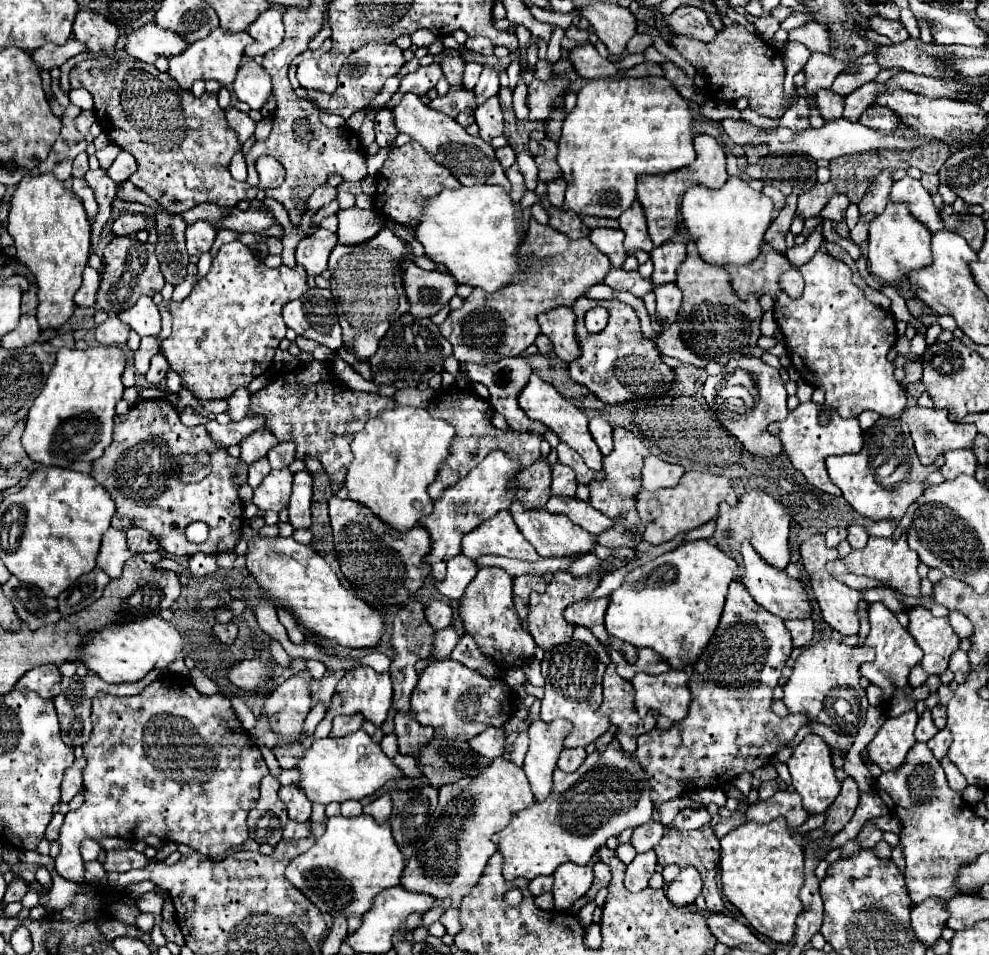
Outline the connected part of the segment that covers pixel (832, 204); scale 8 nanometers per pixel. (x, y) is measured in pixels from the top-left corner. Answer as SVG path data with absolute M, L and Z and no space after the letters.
M834 195L834 197L828 201L828 205L824 207L824 211L822 211L820 215L822 215L824 219L834 221L834 223L844 221L848 205L850 205L850 201L848 201L848 197L846 197L846 195Z

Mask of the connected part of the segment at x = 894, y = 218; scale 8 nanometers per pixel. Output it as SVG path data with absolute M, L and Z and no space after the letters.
M888 203L888 209L870 223L870 237L868 237L868 265L870 271L880 277L884 283L898 285L908 279L910 271L928 267L932 263L930 253L930 231L910 217L906 205Z

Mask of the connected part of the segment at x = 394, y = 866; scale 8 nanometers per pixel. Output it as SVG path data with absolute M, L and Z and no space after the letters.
M368 815L330 817L326 831L302 855L296 855L286 867L286 879L302 891L322 913L332 917L364 917L372 899L388 887L400 883L404 857L394 843L390 823L378 825Z

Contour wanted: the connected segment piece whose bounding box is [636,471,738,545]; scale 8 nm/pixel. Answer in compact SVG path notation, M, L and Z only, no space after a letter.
M688 471L682 475L678 487L672 489L658 489L658 491L646 491L642 489L636 497L638 513L646 525L644 531L644 541L652 545L660 545L664 541L674 539L680 533L688 533L710 519L716 519L720 513L720 503L736 505L738 497L726 477L718 477L712 473L698 473L698 471Z

